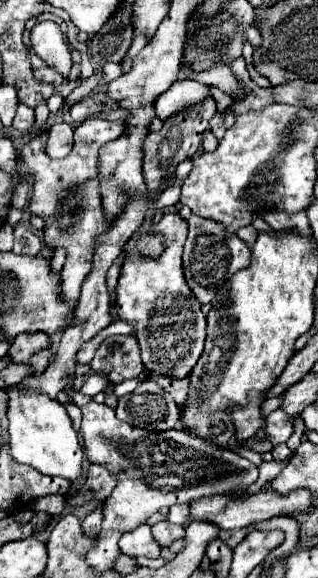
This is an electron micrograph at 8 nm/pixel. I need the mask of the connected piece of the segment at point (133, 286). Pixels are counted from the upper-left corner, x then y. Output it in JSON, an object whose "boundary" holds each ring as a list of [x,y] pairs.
{"boundary":[[[168,213],[162,215],[157,227],[152,222],[143,224],[146,225],[152,233],[166,235],[166,253],[158,259],[140,259],[136,251],[138,238],[128,240],[124,245],[126,257],[118,279],[118,313],[124,321],[134,325],[136,339],[142,349],[142,361],[148,371],[170,377],[186,377],[202,355],[206,339],[206,317],[182,273],[182,247],[188,223],[178,213]]]}

